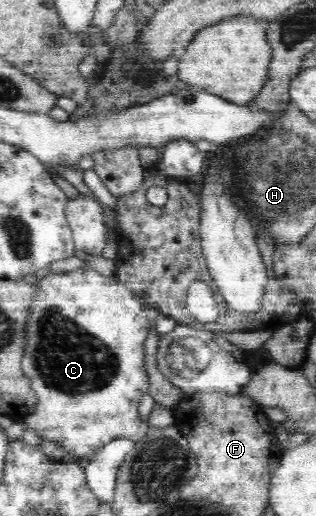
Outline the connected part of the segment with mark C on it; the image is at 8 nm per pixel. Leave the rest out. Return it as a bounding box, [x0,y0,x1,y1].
[22,267,152,460]

